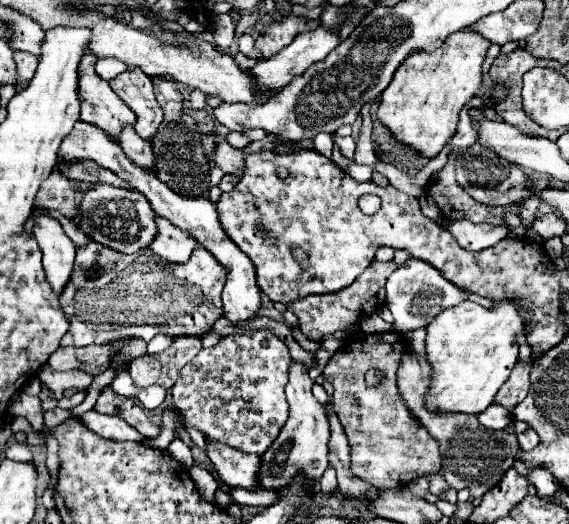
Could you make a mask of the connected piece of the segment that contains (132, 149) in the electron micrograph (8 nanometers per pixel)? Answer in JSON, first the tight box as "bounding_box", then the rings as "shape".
{"bounding_box":[114,127,156,169],"shape":[[[124,127],[122,129],[122,135],[114,139],[116,143],[122,145],[124,153],[140,167],[144,169],[154,169],[156,165],[156,157],[154,157],[154,151],[152,151],[152,141],[146,141],[146,139],[140,139],[140,135],[136,135],[136,131],[132,127]]]}

